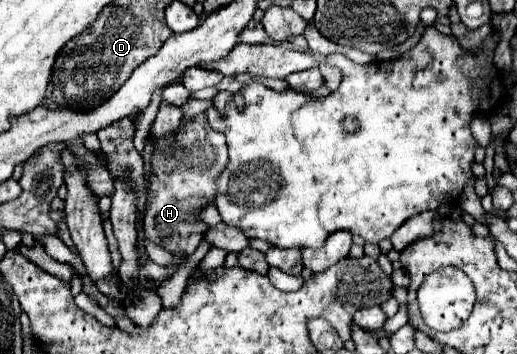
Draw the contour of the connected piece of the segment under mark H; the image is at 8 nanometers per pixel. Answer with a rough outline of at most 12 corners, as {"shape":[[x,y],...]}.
{"shape":[[184,120],[172,156],[152,158],[144,232],[194,252],[228,164],[224,134]]}

